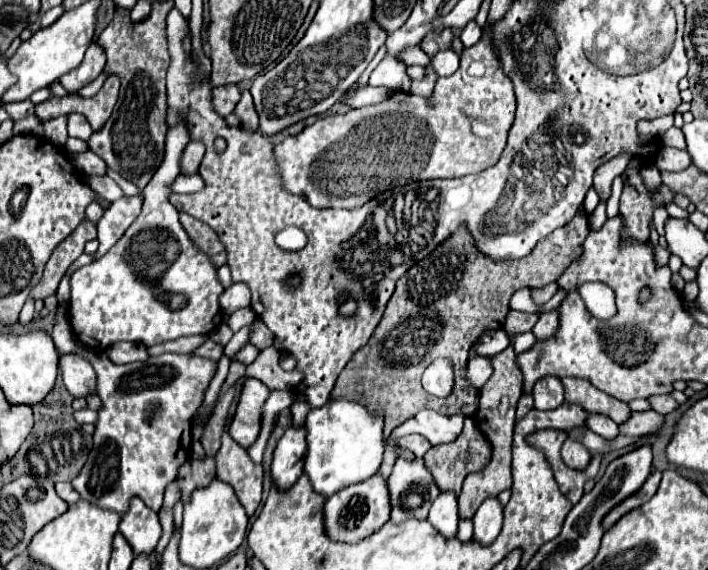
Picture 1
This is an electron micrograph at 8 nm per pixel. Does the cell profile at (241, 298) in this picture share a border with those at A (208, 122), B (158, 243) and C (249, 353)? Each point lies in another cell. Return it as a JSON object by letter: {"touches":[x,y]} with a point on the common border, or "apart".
{"A":{"touches":[246,287]},"B":{"touches":[220,304]},"C":"apart"}

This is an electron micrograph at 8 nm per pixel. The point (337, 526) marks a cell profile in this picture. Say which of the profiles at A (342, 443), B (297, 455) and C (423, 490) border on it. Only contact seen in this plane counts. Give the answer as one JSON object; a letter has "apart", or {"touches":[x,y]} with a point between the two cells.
{"A":{"touches":[350,484]},"B":"apart","C":{"touches":[389,498]}}

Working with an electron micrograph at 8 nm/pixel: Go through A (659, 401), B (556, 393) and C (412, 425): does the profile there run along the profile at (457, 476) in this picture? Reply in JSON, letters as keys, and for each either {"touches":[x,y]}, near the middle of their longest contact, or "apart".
{"A":"apart","B":"apart","C":{"touches":[456,438]}}

